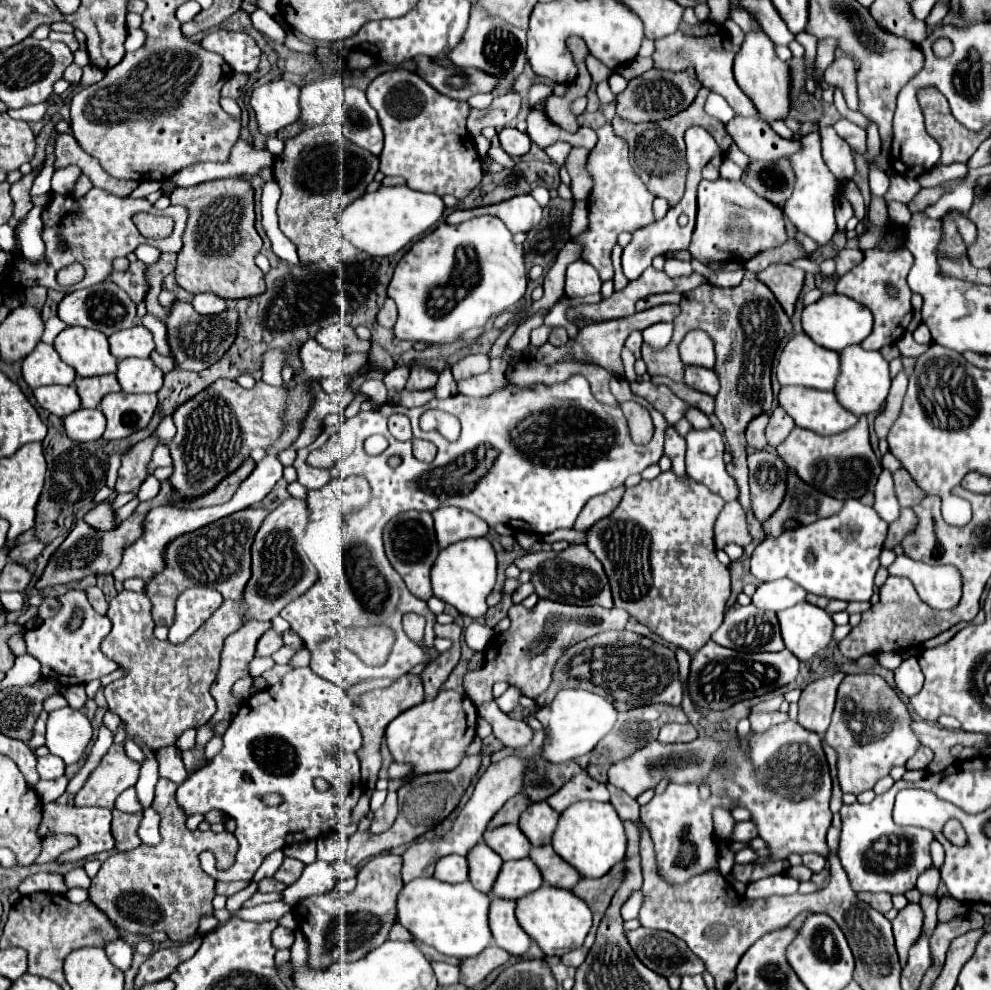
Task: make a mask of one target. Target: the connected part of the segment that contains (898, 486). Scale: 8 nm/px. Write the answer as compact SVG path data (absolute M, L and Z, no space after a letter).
M898 469L892 477L894 477L894 491L896 491L896 497L898 497L898 503L902 507L918 505L918 501L924 497L924 493L920 493L920 489L912 481L910 473L906 469Z

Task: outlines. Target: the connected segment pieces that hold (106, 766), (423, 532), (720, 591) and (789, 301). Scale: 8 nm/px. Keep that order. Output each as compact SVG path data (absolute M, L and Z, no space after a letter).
M112 745L102 757L100 765L90 773L84 787L76 793L74 803L78 807L114 807L116 797L134 787L138 781L140 765L126 757L124 745Z
M404 511L404 513L396 515L392 521L388 521L388 525L384 529L384 547L386 547L388 561L404 579L408 591L412 595L428 601L432 597L430 569L434 565L434 559L440 553L440 547L436 543L436 535L434 535L432 515L420 513L420 511Z
M666 471L652 481L642 479L636 487L626 489L618 507L586 531L586 547L596 555L608 575L614 607L628 611L666 643L682 647L688 653L700 649L720 627L730 597L730 573L728 567L716 559L712 533L722 507L724 501L704 485Z
M774 263L774 265L768 265L768 269L760 271L756 277L776 295L782 309L788 315L792 315L798 293L802 291L804 271L796 269L788 263Z

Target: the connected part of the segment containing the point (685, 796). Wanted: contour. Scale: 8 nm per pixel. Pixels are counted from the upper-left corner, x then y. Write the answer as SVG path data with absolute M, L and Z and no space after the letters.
M670 783L662 795L652 797L650 803L640 807L640 817L644 825L650 829L654 839L660 875L666 881L684 883L688 877L718 867L718 855L714 847L714 827L712 827L712 809L716 805L730 807L730 801L714 795L702 801L696 785Z

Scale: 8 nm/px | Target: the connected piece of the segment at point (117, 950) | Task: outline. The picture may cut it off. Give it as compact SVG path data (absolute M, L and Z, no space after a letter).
M108 941L104 943L104 951L108 955L108 959L122 971L126 971L132 963L132 953L134 949L130 945L126 945L124 941Z

